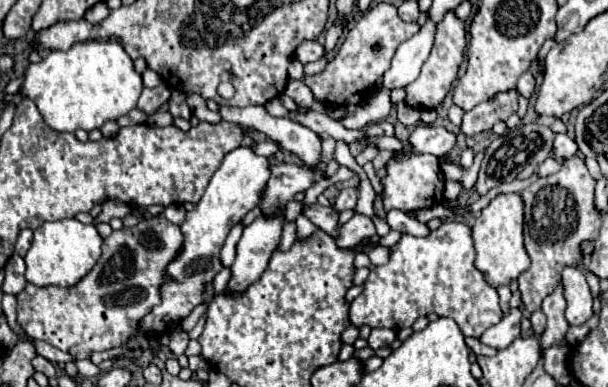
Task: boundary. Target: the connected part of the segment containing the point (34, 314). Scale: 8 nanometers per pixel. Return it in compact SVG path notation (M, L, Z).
M159 215L139 221L135 227L113 231L111 237L103 241L103 253L99 261L77 285L49 289L37 289L35 285L27 285L17 295L17 323L29 337L43 339L53 347L71 353L75 359L87 359L93 351L119 347L123 341L129 339L133 329L137 329L137 321L147 315L153 305L157 305L163 269L169 263L169 257L177 253L177 245L181 245L181 229Z

